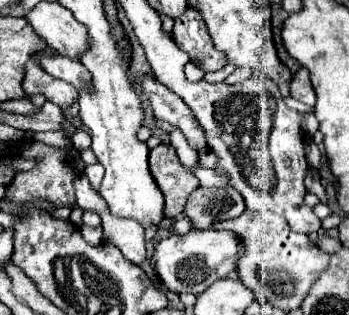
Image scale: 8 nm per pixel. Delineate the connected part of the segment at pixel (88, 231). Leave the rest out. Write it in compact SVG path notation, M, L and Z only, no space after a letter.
M80 226L80 232L84 236L84 240L92 246L98 246L102 242L102 228L90 228L90 226Z

